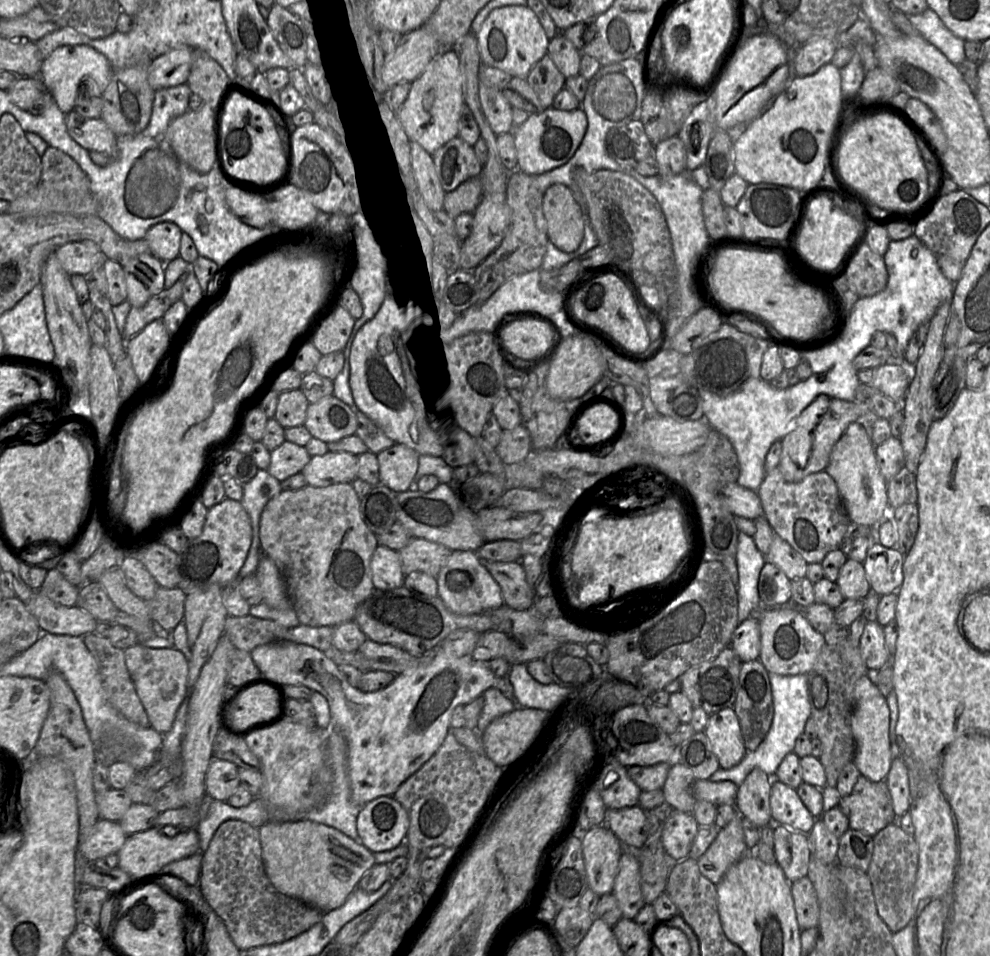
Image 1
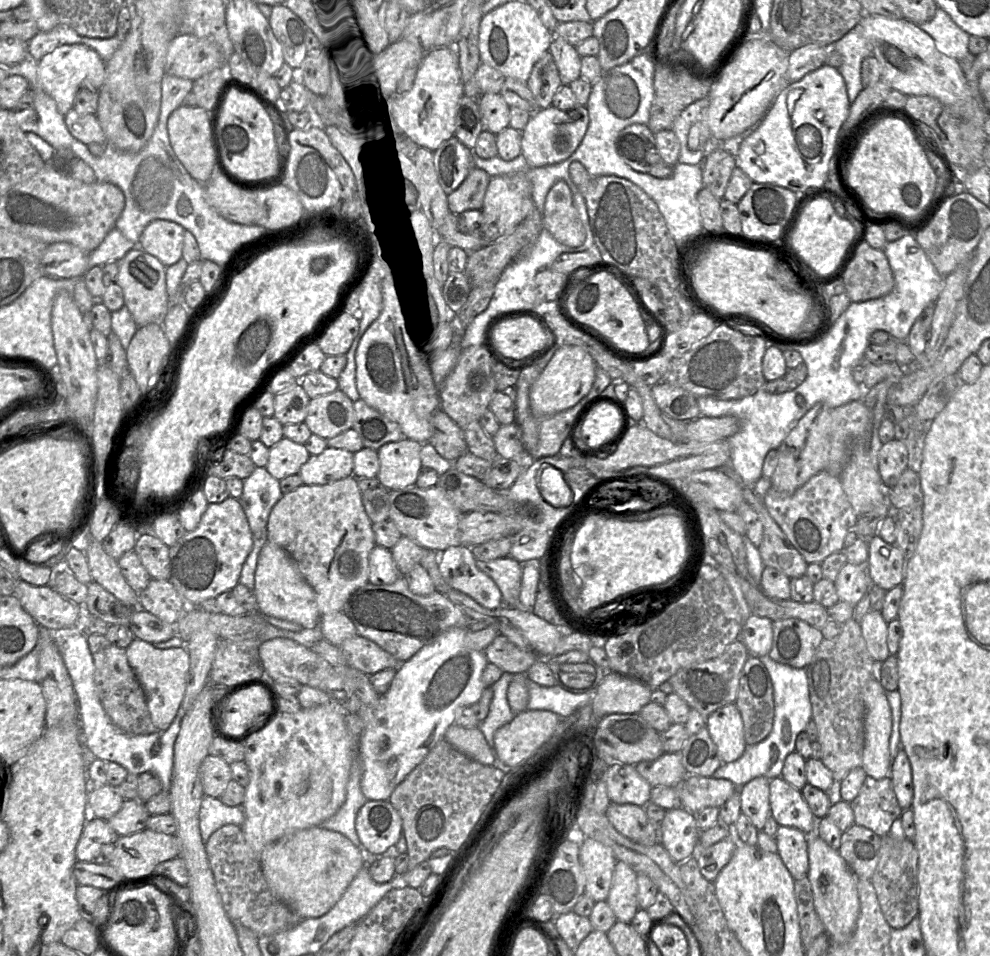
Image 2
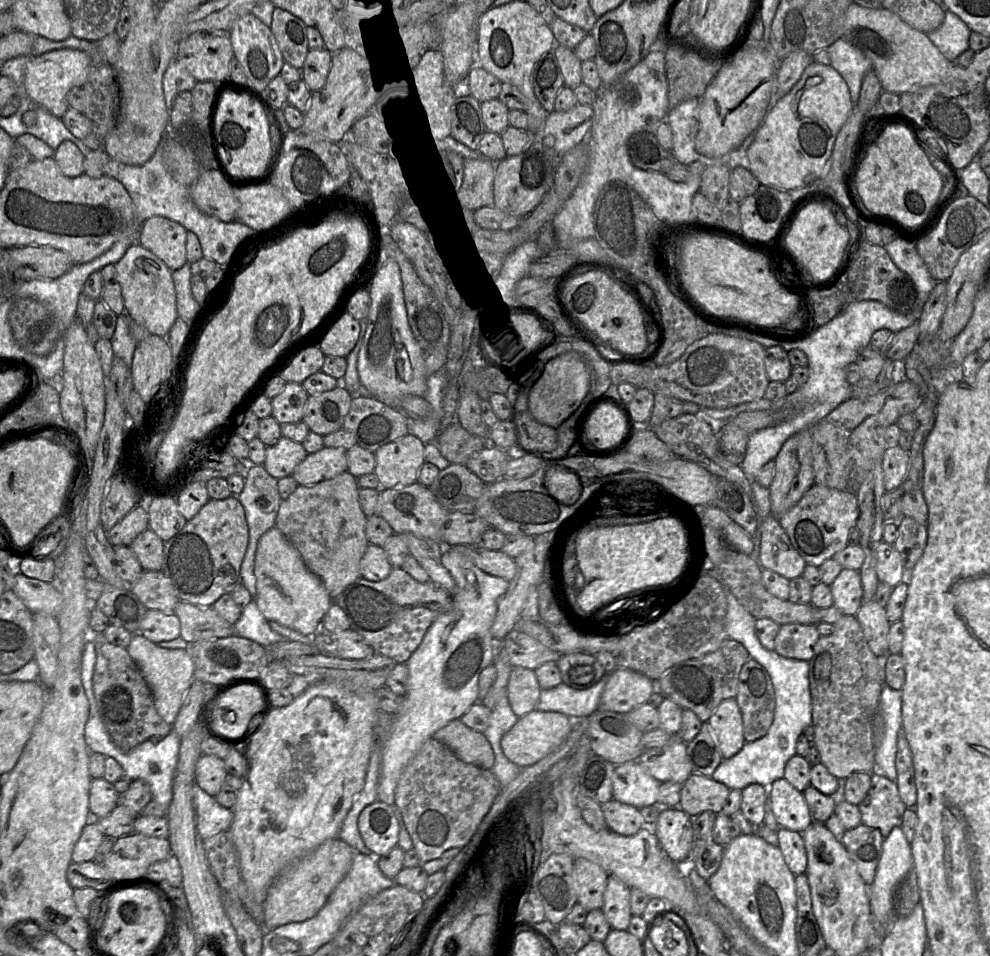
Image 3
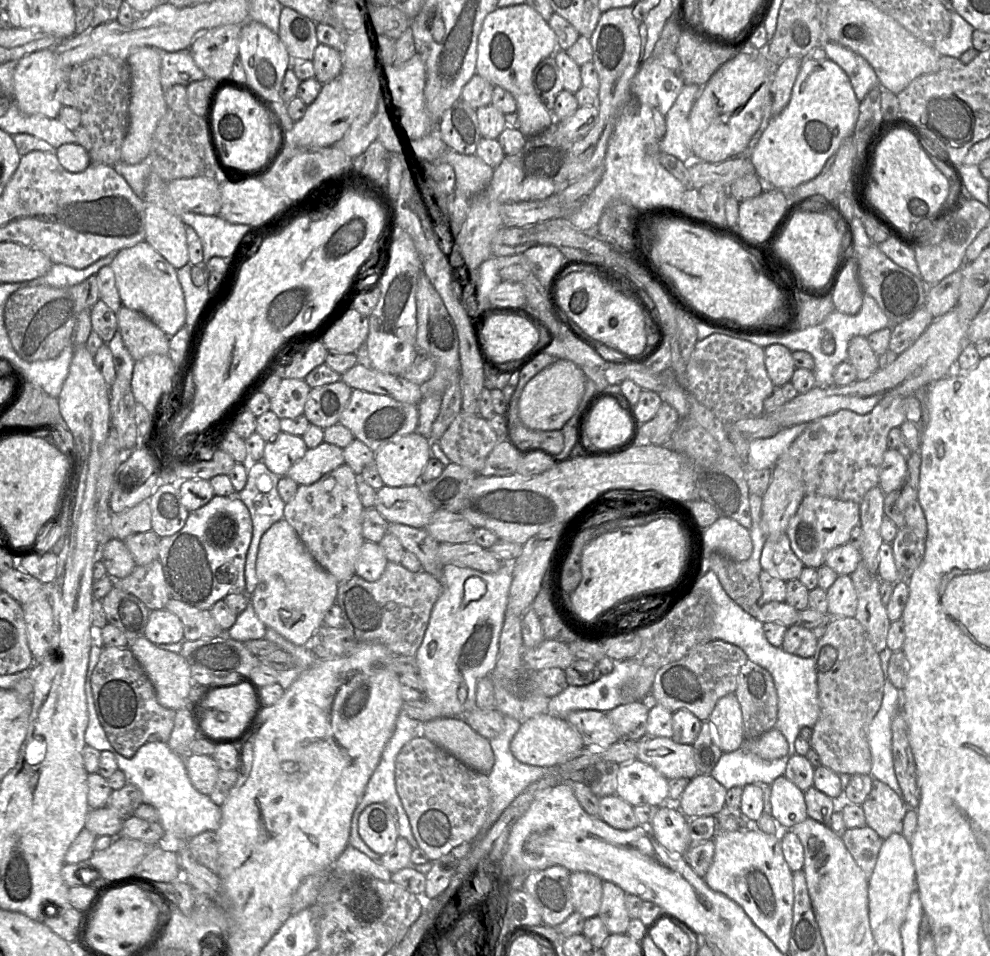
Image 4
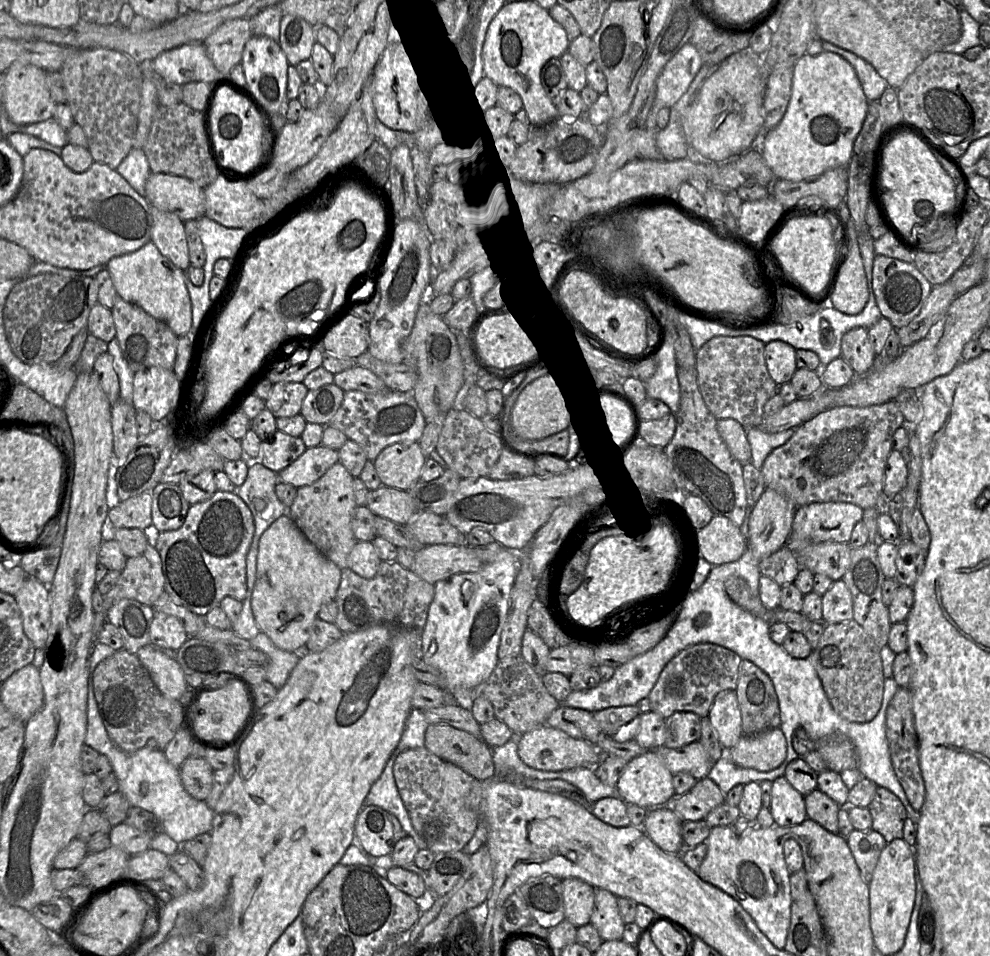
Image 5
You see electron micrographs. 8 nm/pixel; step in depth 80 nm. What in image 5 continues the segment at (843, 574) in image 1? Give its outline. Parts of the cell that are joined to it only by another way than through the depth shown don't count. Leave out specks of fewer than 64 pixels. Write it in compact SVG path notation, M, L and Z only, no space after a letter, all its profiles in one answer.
M833 581L830 588L822 595L822 622L838 623L853 619L853 599L845 582Z

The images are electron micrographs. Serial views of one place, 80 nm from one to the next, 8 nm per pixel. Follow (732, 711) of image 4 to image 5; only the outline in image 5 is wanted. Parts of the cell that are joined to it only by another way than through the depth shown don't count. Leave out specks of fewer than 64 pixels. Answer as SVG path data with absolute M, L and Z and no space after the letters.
M723 690L717 694L708 718L725 750L733 748L743 736L742 716L735 690Z

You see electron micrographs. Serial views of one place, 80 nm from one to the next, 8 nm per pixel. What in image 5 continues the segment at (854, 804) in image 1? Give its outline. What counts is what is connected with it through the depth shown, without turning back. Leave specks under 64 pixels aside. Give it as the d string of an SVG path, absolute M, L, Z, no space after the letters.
M877 786L868 809L872 816L872 830L880 833L887 843L903 837L903 825L908 818L908 813L893 792Z

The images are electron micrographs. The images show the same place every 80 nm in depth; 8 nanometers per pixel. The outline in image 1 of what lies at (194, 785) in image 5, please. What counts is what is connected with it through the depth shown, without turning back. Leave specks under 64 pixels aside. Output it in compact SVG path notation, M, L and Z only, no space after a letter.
M212 757L205 776L206 794L227 801L240 785L239 769L230 761Z

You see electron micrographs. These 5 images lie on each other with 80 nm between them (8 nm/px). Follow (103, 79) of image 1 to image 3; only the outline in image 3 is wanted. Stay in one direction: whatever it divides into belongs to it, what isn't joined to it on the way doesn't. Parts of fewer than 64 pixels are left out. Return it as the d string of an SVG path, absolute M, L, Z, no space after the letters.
M57 49L43 53L39 56L30 56L26 65L24 88L27 95L37 104L44 107L54 116L61 118L69 109L67 95L70 90L84 83L94 60L90 53L77 49Z

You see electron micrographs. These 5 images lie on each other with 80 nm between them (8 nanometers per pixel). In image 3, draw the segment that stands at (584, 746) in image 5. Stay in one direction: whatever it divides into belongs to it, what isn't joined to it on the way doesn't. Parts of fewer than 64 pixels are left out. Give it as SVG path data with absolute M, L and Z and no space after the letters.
M533 710L520 717L502 737L501 748L511 762L520 768L526 768L558 749L566 741L572 728L573 720L562 713Z

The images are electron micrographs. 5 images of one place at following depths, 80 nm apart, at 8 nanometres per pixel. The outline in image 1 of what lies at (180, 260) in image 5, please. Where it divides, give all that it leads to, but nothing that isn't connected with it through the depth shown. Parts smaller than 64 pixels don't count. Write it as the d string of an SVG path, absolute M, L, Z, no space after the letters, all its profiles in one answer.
M165 221L152 226L144 239L151 253L163 263L168 263L180 254L181 228L173 222Z

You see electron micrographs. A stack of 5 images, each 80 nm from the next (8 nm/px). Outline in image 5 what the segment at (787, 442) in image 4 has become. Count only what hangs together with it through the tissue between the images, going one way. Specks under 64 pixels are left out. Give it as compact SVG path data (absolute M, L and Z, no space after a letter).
M762 427L747 428L747 438L751 446L751 464L761 469L766 457L776 448L784 445L794 434L795 429L769 433Z

